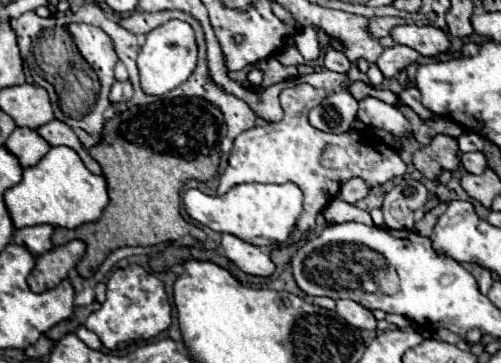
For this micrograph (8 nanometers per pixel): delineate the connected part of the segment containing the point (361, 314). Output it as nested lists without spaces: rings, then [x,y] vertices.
[[[338,299],[336,301],[336,313],[358,329],[370,329],[370,331],[376,329],[376,319],[374,319],[372,311],[362,307],[360,303],[356,303],[352,299]]]

